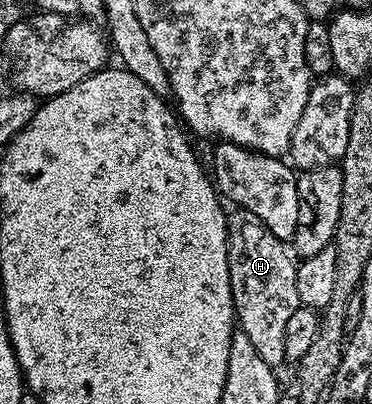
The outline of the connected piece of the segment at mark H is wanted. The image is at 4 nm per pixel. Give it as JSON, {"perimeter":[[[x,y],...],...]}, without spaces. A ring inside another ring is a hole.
{"perimeter":[[[235,211],[230,214],[227,227],[227,254],[229,255],[229,279],[231,280],[231,294],[235,300],[235,315],[238,328],[245,335],[249,335],[257,355],[265,359],[273,367],[279,367],[287,361],[285,355],[285,327],[301,306],[297,299],[297,279],[295,278],[296,258],[289,252],[288,246],[273,231],[261,223],[251,213]]]}

